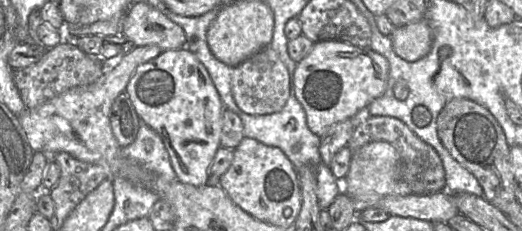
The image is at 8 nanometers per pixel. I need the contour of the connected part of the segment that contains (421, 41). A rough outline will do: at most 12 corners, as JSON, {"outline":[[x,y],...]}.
{"outline":[[426,17],[390,35],[395,53],[414,62],[432,47]]}

